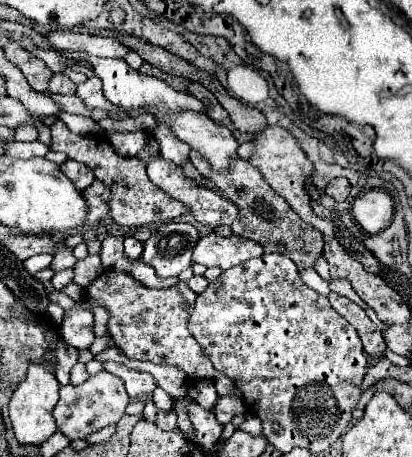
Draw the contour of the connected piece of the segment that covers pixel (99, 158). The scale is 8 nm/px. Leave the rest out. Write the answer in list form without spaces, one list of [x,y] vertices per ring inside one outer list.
[[[55,121],[51,127],[51,135],[53,135],[53,145],[51,145],[53,151],[63,151],[63,153],[67,153],[69,159],[85,163],[87,167],[93,169],[95,177],[111,189],[109,211],[111,211],[111,217],[119,225],[141,227],[147,223],[157,223],[159,219],[171,221],[175,217],[187,213],[187,207],[183,203],[171,199],[157,185],[151,183],[151,179],[147,177],[147,171],[145,171],[145,161],[141,161],[139,157],[121,157],[103,133],[77,135],[77,133],[69,131],[69,127],[63,121]]]

